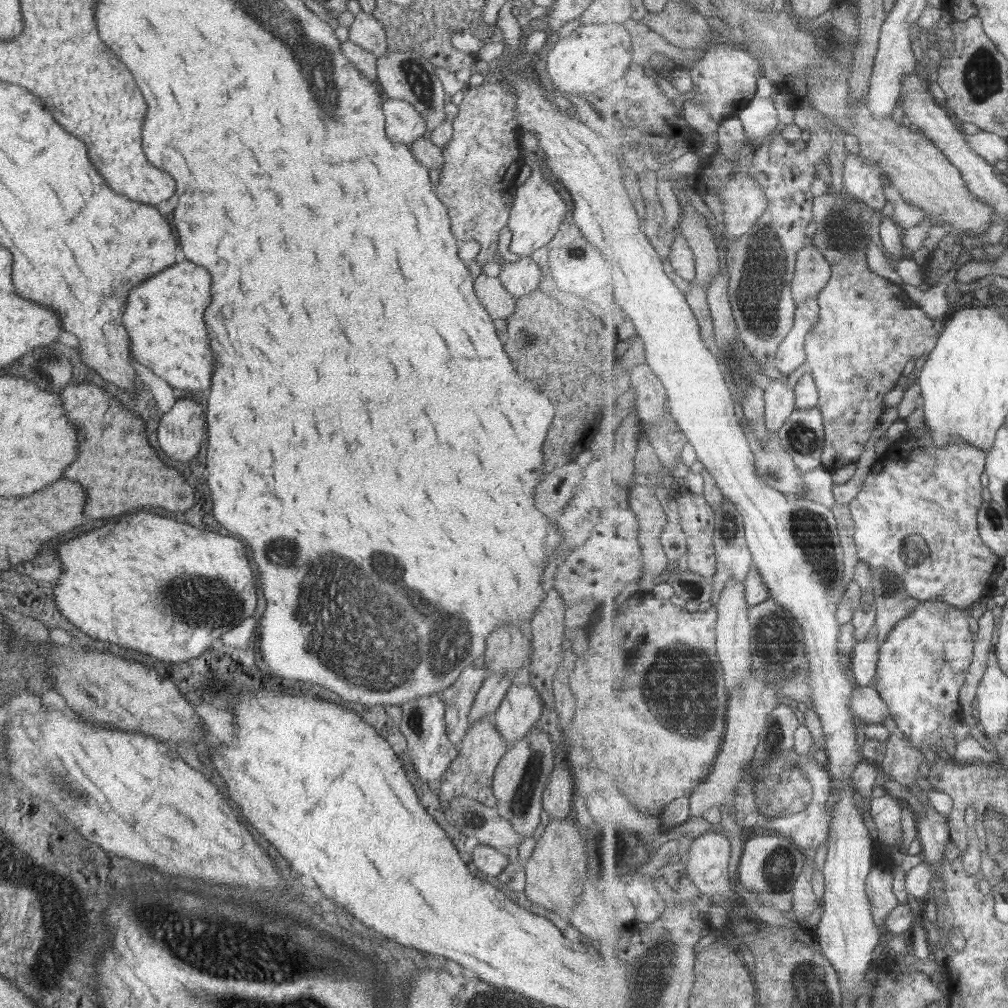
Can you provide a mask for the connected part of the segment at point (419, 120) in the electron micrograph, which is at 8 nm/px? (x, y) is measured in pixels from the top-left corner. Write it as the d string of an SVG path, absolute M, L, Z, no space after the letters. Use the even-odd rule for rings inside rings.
M385 98L385 135L395 143L410 146L427 130L427 122L407 100Z

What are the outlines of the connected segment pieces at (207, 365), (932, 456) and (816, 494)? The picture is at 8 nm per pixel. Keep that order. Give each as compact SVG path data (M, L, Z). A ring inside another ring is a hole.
M180 262L138 284L126 298L122 322L130 336L132 356L178 390L208 392L210 388L214 356L208 350L208 334L202 320L210 304L210 280L206 268Z
M926 422L925 434L922 434L922 436L918 436L916 432L910 431L907 432L902 439L891 444L880 459L883 463L882 468L876 468L876 470L872 472L872 476L870 476L868 480L865 480L866 484L863 484L862 490L858 493L857 498L850 503L854 521L856 522L857 543L862 559L869 562L876 572L884 572L890 569L902 575L906 585L908 585L909 591L916 598L922 601L941 599L961 606L962 608L968 608L972 607L972 604L976 604L978 600L982 600L984 597L992 597L996 586L998 586L998 580L1002 578L1002 572L1006 570L1004 556L1001 556L994 548L988 546L981 533L980 515L986 503L986 498L984 498L984 486L982 486L982 474L988 470L989 452L984 450L981 446L968 444L968 442L960 440L950 441L949 445L941 447L937 443L936 438L934 438L934 432L932 432L930 428L931 426Z
M820 465L817 469L804 471L803 478L807 488L808 499L820 502L832 509L836 506L836 492L838 483L834 478L833 472L826 466Z

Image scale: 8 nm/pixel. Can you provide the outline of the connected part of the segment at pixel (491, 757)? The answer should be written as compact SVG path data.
M492 715L479 718L469 725L467 733L461 741L462 747L453 762L454 766L459 768L453 778L456 782L454 798L465 796L465 798L476 800L486 806L496 807L498 794L494 794L493 774L509 746L505 738L498 732Z

